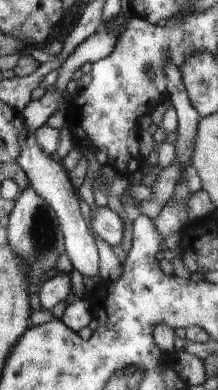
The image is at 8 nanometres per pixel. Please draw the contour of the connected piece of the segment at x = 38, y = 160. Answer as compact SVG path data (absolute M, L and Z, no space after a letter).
M22 118L20 126L21 130L17 134L17 140L22 152L18 156L18 164L26 171L29 185L36 191L36 194L46 200L55 210L65 240L65 253L68 255L73 268L85 278L96 279L100 276L99 250L95 238L80 212L81 198L72 186L69 175L62 169L64 166L61 162L52 159L51 155L47 155L37 144L35 141L36 131L28 126L28 122L24 118Z

